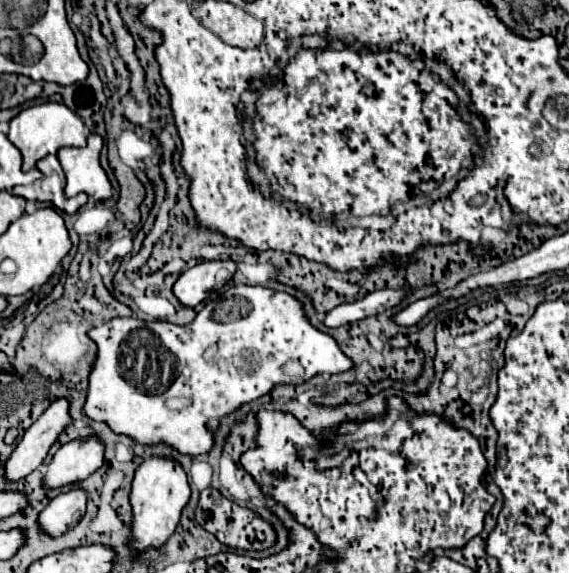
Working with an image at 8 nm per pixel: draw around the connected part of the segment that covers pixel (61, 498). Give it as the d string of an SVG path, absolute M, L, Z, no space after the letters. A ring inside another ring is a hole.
M73 488L65 494L59 494L47 504L43 512L39 512L39 532L49 538L63 536L81 520L81 516L85 514L85 504L87 496L81 488Z

